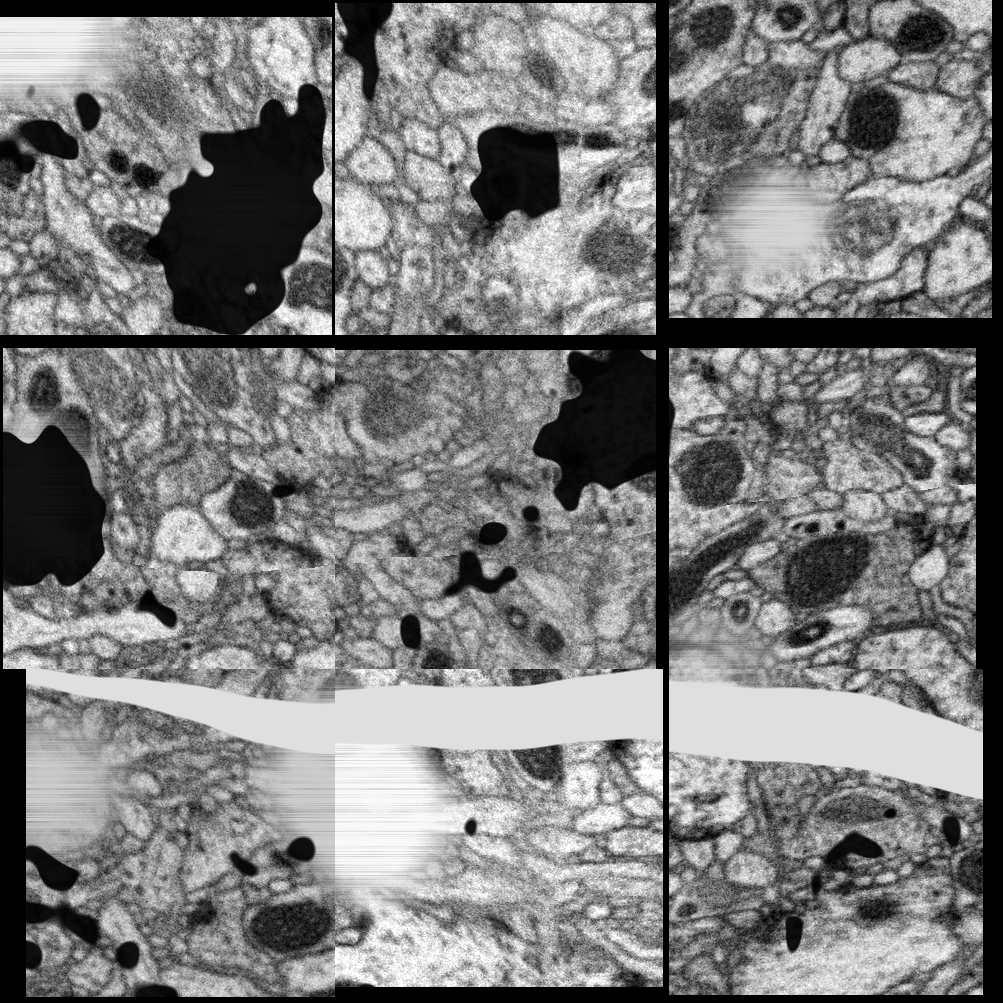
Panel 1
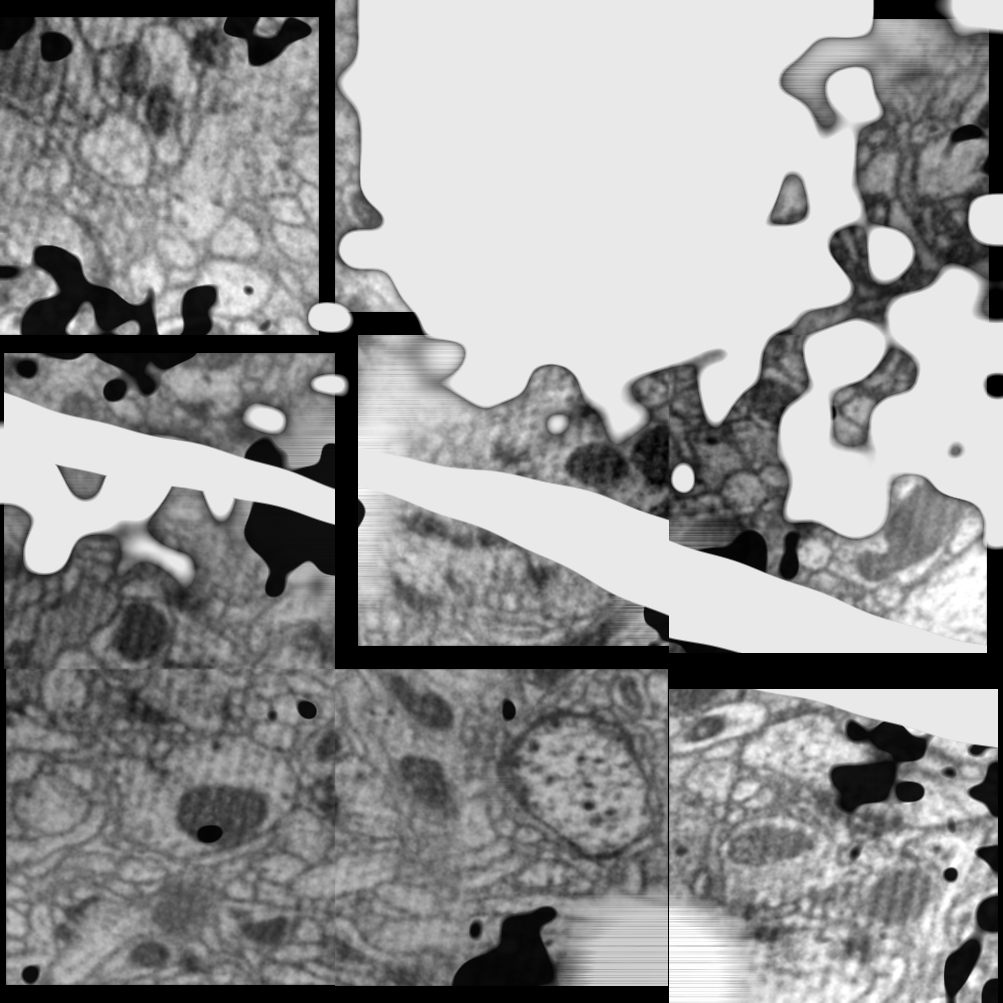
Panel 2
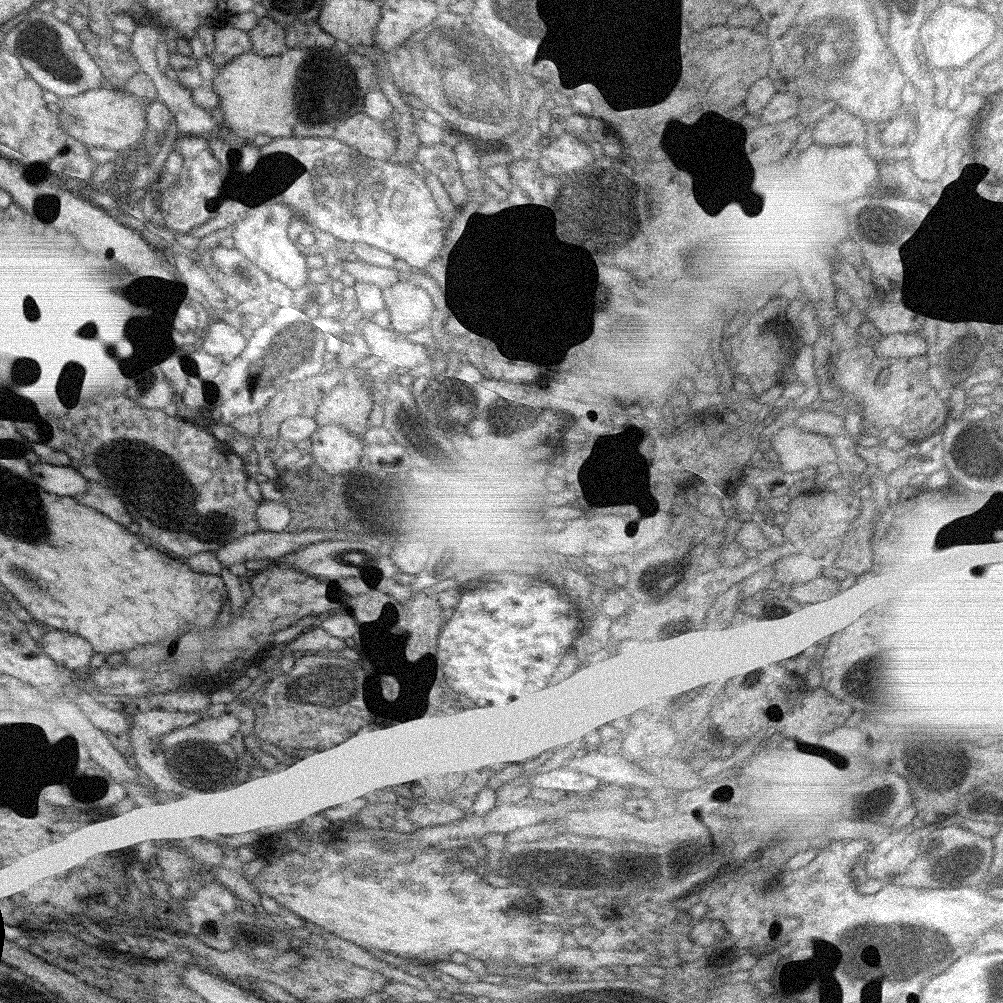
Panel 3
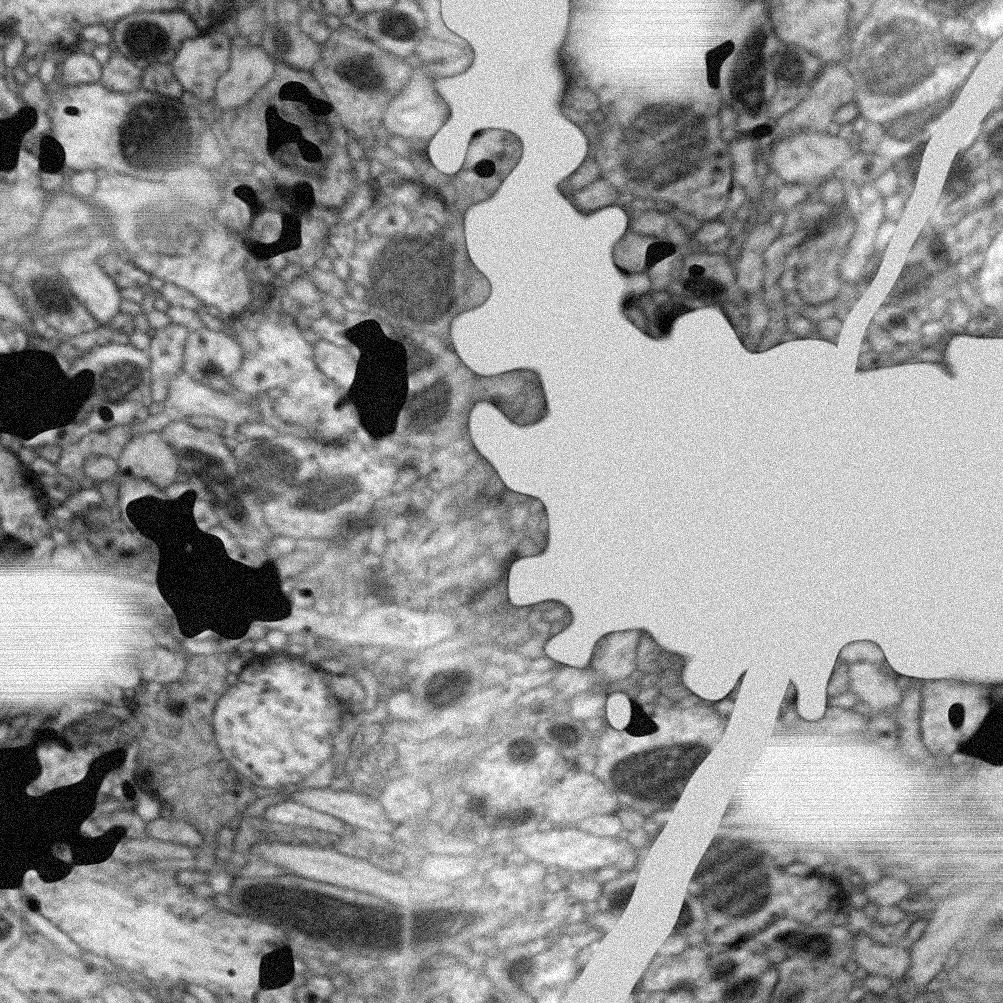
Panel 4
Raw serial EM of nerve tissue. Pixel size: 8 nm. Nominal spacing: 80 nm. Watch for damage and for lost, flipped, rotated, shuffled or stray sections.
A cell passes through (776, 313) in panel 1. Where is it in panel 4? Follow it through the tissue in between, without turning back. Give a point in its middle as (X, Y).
(208, 355)

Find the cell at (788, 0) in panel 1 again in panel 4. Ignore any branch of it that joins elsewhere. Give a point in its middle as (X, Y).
(294, 49)

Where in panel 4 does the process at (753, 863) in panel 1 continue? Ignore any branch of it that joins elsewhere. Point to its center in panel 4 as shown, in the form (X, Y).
(175, 831)

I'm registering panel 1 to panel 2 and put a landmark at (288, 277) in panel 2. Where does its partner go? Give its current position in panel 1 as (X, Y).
(421, 215)

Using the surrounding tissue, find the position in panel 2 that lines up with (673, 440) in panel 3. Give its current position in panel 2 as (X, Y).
(459, 549)

